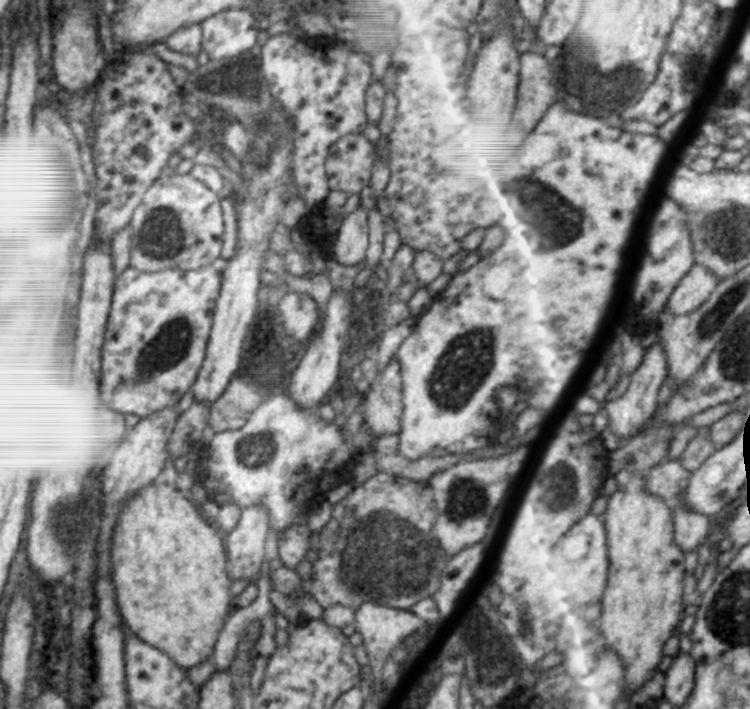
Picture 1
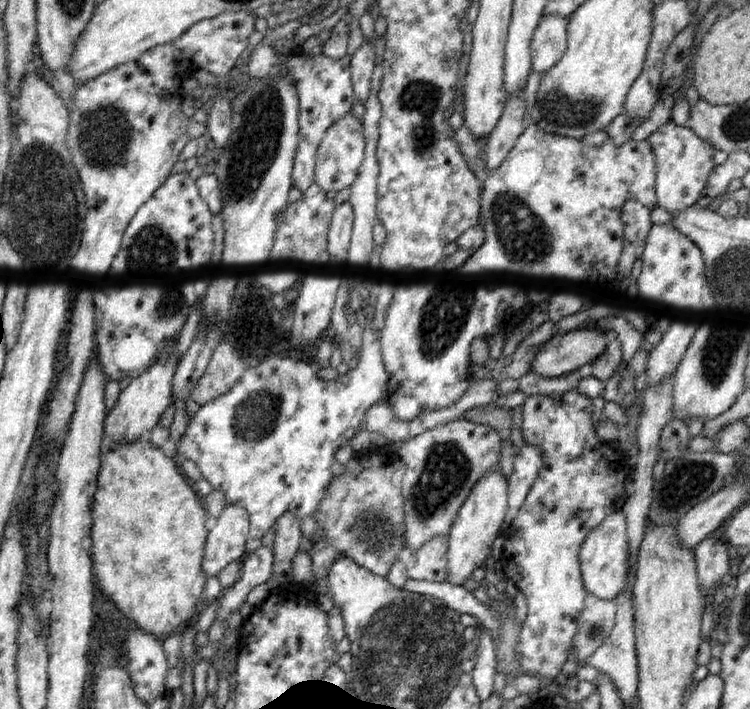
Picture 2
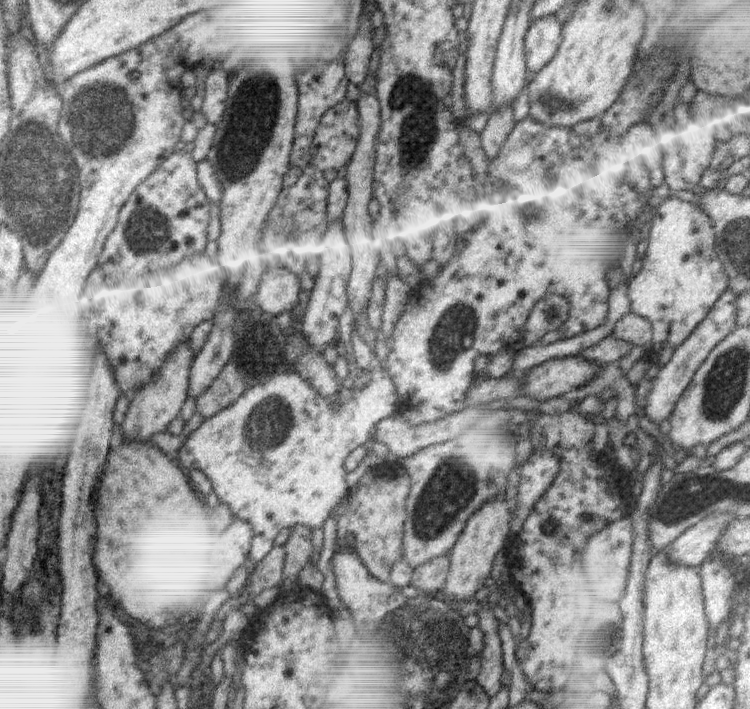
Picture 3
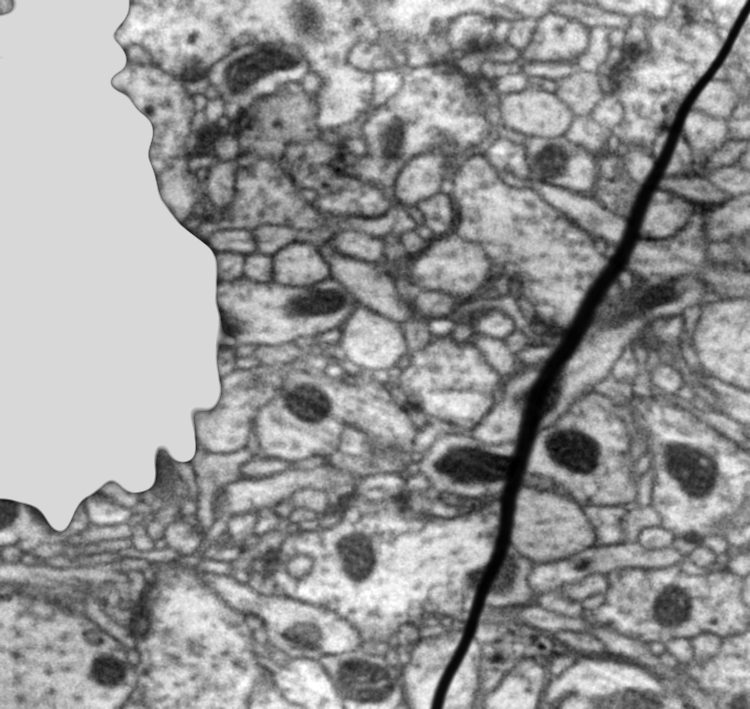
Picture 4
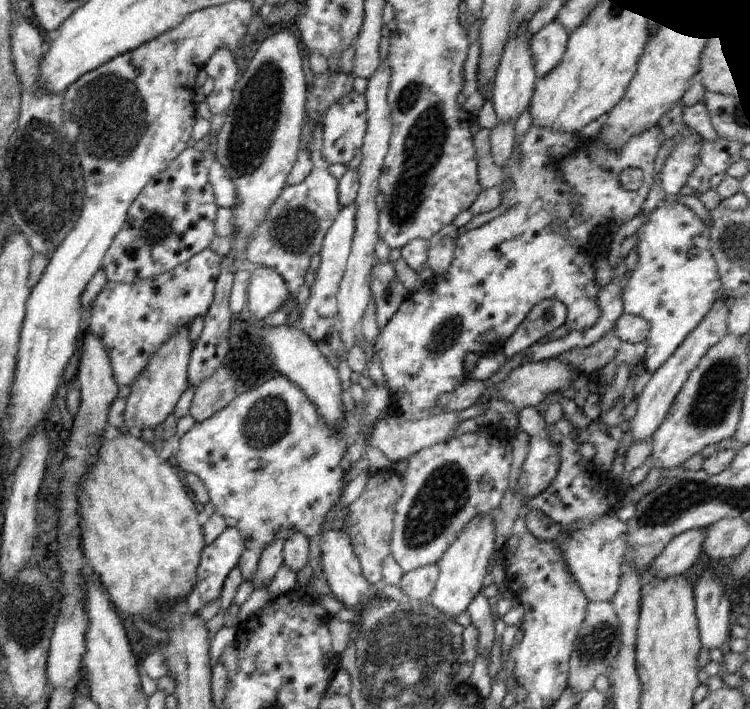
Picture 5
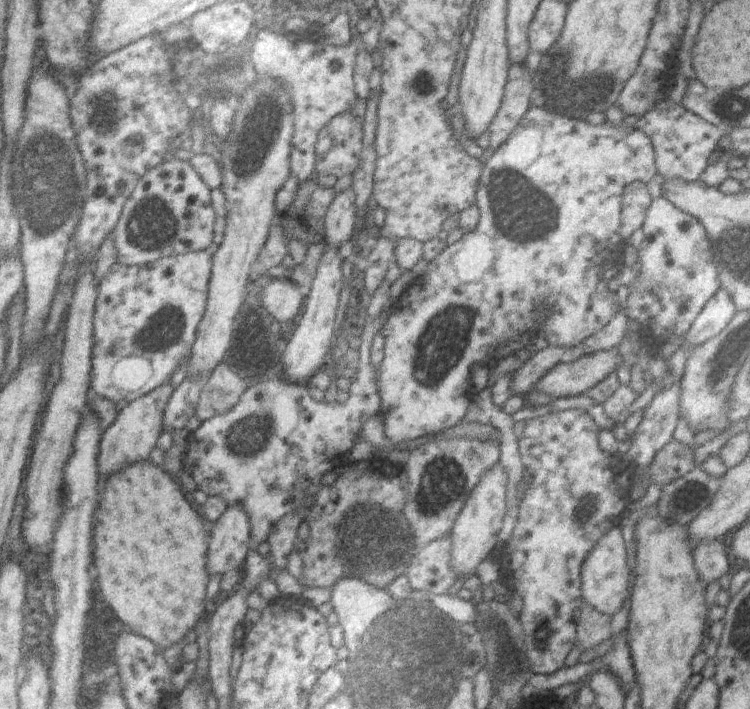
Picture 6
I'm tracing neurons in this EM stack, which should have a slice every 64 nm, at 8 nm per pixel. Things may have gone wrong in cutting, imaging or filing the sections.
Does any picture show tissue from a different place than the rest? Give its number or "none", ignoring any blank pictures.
4

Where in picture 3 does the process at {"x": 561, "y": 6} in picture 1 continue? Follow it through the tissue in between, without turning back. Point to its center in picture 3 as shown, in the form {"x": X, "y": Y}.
{"x": 541, "y": 46}

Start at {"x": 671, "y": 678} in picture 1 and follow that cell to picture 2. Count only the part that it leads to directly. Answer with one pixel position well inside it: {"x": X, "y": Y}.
{"x": 705, "y": 705}

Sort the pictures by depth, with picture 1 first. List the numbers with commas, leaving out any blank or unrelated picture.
1, 6, 2, 3, 5

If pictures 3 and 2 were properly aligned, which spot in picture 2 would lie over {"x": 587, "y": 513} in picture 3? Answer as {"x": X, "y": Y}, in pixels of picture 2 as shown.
{"x": 581, "y": 502}

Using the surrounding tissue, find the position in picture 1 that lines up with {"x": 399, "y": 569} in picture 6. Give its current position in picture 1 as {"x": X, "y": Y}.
{"x": 421, "y": 587}

